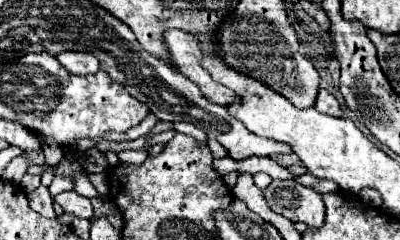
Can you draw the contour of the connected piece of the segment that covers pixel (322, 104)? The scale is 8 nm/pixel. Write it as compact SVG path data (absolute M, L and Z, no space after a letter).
M320 90L318 100L316 100L316 110L322 112L322 114L328 114L328 116L336 116L336 118L342 116L338 100L330 92L326 92L326 90Z

